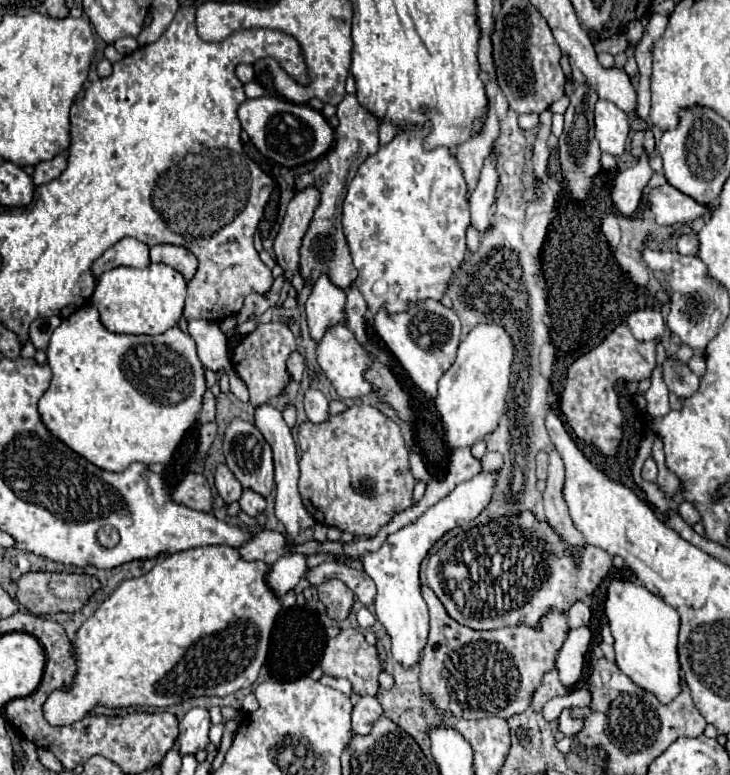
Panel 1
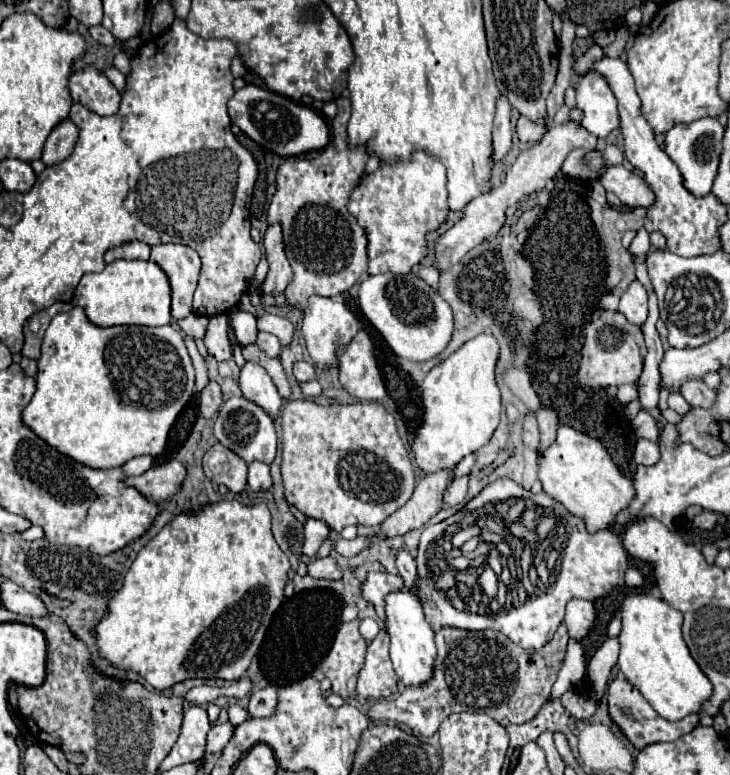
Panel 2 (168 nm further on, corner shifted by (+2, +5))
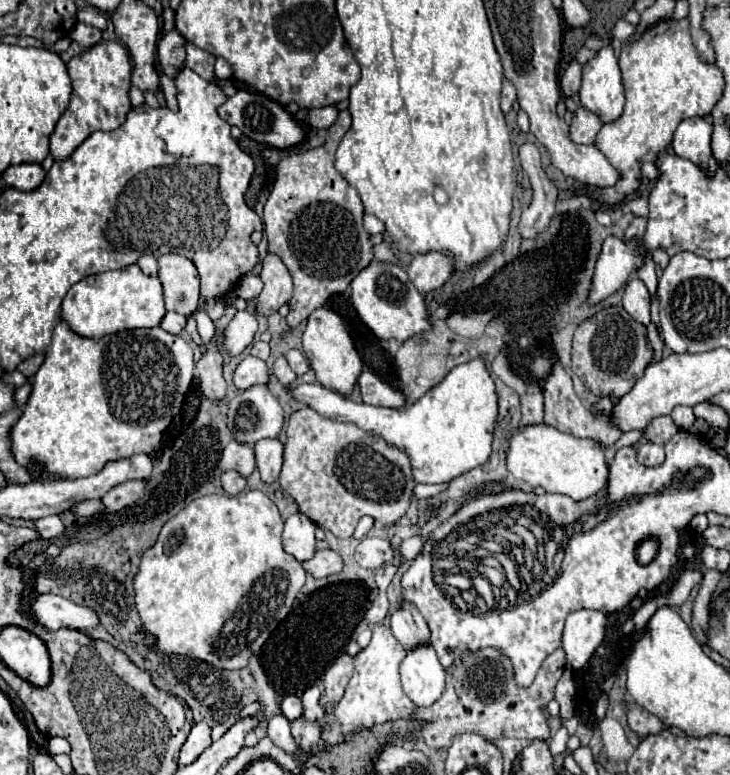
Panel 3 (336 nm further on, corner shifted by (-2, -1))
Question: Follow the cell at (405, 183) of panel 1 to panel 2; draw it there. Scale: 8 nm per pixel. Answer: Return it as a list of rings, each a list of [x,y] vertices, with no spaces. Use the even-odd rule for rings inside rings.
[[[416,151],[408,159],[396,159],[394,163],[382,163],[374,173],[360,177],[352,189],[348,211],[368,239],[368,275],[408,275],[428,257],[426,235],[438,231],[450,219],[446,183],[444,163],[426,151]]]

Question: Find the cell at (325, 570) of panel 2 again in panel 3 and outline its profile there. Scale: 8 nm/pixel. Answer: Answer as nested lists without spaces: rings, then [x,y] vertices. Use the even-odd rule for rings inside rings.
[[[318,549],[312,559],[302,561],[302,567],[314,577],[328,577],[342,571],[342,557],[332,549]]]

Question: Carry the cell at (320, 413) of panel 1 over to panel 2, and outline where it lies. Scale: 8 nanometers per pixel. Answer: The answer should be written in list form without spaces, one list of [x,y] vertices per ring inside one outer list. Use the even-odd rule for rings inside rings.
[[[298,361],[298,363],[294,363],[294,377],[296,377],[296,381],[300,381],[300,383],[314,381],[314,379],[316,379],[314,365],[312,365],[312,363],[306,363],[306,361]]]

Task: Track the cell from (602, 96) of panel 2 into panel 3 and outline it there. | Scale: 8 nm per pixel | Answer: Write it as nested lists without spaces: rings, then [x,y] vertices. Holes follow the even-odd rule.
[[[610,45],[600,47],[596,55],[582,67],[582,87],[580,87],[582,107],[596,111],[602,123],[620,117],[624,107],[624,85],[618,59]]]

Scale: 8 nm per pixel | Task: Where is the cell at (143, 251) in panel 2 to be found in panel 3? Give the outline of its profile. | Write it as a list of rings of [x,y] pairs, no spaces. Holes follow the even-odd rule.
[[[142,255],[142,257],[138,259],[138,267],[140,267],[146,275],[152,275],[152,277],[158,275],[158,263],[156,263],[156,257],[154,257],[154,255]]]

